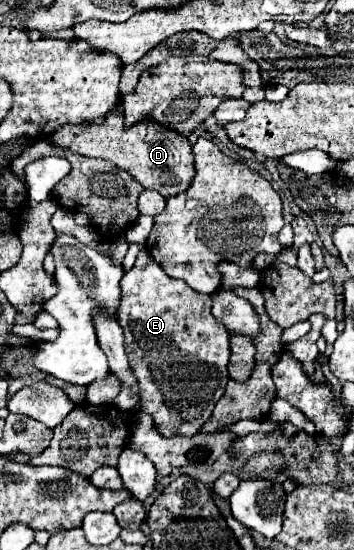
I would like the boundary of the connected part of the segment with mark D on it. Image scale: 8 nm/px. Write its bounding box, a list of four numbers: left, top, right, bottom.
[49,106,195,198]

